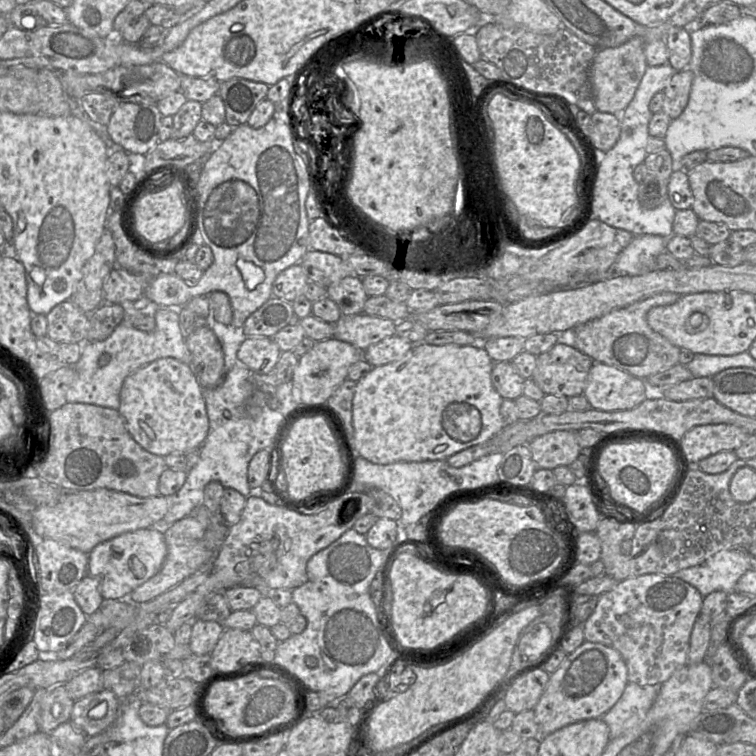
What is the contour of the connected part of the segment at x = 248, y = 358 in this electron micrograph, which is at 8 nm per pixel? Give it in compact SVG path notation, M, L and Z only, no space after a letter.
M246 337L237 352L240 364L260 374L271 373L280 355L272 337Z

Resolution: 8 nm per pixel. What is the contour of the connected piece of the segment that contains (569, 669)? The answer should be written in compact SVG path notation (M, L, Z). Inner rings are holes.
M584 641L550 674L547 687L533 709L540 737L573 723L602 718L620 699L628 683L626 663L617 650Z

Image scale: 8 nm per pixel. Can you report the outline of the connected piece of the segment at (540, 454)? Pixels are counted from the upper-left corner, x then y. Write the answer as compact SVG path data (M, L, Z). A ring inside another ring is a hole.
M570 430L553 431L545 435L534 438L528 444L522 444L522 445L529 446L530 451L532 453L533 461L535 462L537 469L553 470L558 466L569 466L572 464L573 461L575 461L578 458L581 447L578 444L576 432L577 431L570 431Z

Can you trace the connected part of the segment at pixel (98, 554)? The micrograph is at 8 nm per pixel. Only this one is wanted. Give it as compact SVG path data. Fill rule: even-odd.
M143 528L120 534L101 542L88 553L88 574L98 581L103 599L127 599L137 587L153 577L167 555L164 533L155 528Z

